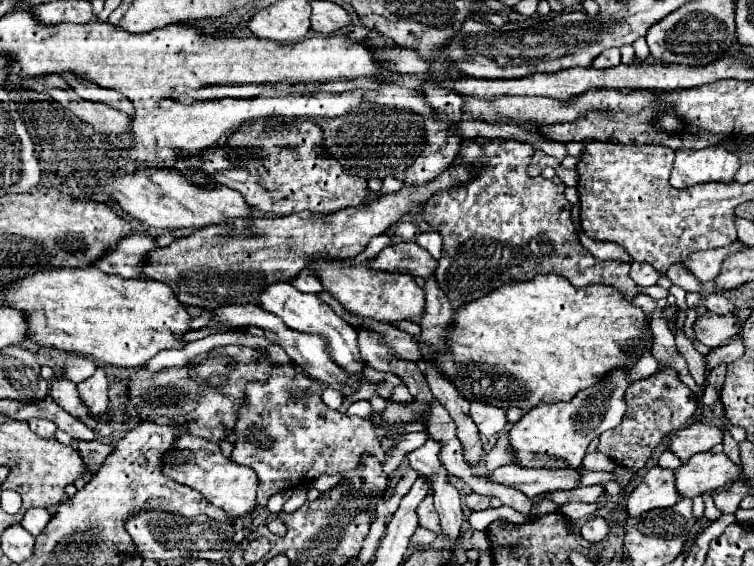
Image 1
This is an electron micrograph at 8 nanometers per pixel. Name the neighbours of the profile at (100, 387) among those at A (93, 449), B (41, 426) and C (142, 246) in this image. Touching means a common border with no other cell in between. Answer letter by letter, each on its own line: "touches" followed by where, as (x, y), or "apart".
A: apart
B: apart
C: apart

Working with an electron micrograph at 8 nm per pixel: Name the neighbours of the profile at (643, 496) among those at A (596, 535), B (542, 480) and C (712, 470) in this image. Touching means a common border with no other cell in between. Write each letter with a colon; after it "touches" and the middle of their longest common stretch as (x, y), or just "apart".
A: apart
B: apart
C: touches (676, 485)

